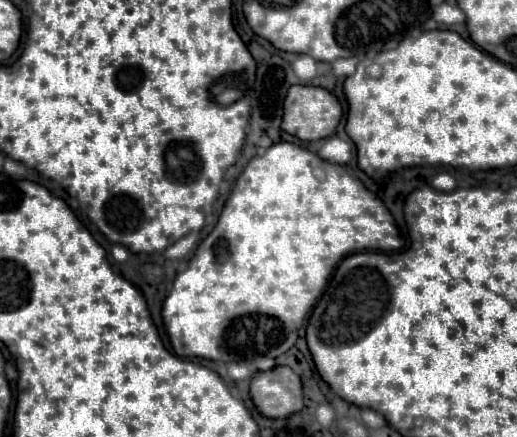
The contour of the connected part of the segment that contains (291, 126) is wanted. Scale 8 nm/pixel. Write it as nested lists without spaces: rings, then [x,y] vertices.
[[[293,85],[283,103],[281,129],[299,137],[301,141],[317,141],[317,139],[325,139],[325,137],[333,135],[339,119],[341,119],[341,105],[329,91],[325,91],[321,87]]]

